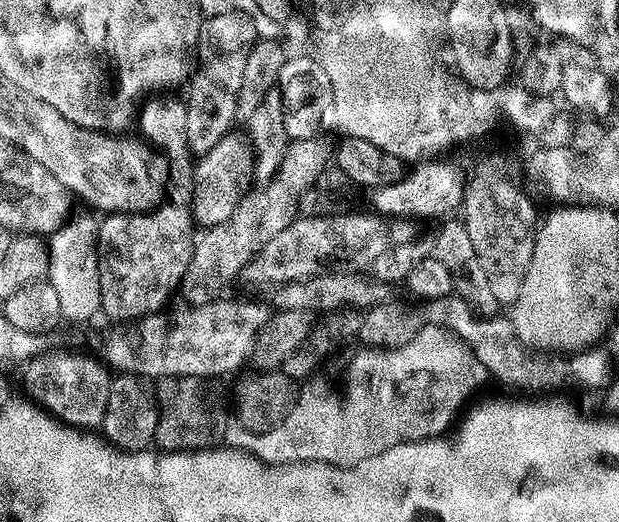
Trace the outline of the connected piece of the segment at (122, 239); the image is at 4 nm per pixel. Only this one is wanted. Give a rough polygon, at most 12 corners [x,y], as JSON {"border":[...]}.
{"border":[[165,203],[97,227],[101,313],[144,318],[178,292],[192,212]]}

